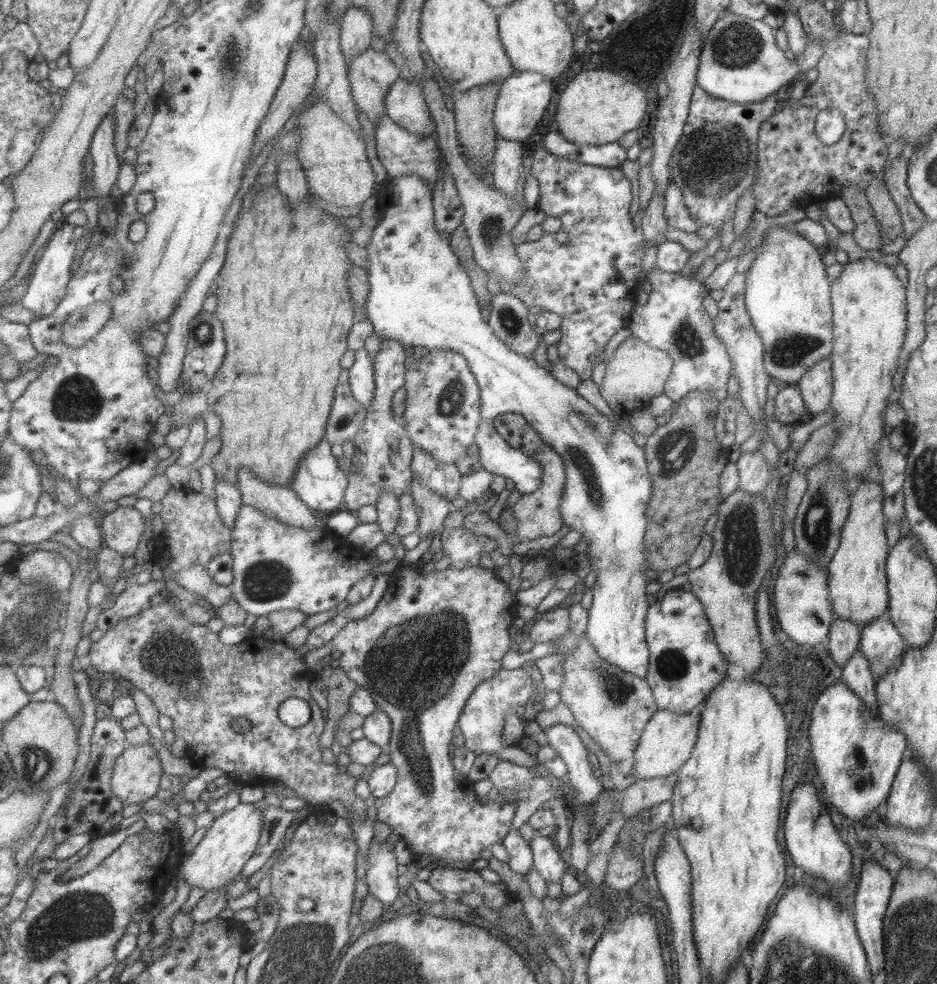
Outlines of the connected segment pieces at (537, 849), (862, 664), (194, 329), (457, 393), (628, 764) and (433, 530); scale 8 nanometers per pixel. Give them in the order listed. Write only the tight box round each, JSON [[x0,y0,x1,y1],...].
[[528,831,566,884],[840,649,878,715],[176,311,225,398],[403,350,479,463],[557,632,658,792],[410,477,452,537]]

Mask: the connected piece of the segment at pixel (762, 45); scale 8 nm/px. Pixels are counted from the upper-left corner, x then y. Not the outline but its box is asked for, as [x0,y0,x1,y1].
[696,12,799,104]

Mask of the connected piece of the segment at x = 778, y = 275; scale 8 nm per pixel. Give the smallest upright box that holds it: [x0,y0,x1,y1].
[745,226,833,384]

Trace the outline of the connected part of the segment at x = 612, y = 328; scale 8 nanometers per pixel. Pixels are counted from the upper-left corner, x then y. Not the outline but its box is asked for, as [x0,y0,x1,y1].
[489,149,646,381]

